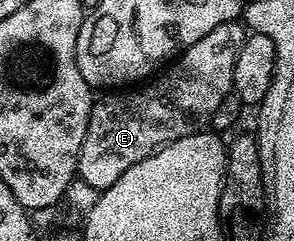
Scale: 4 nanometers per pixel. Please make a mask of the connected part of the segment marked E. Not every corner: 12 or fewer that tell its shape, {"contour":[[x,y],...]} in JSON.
{"contour":[[219,23],[140,87],[94,100],[77,177],[98,191],[233,93]]}

